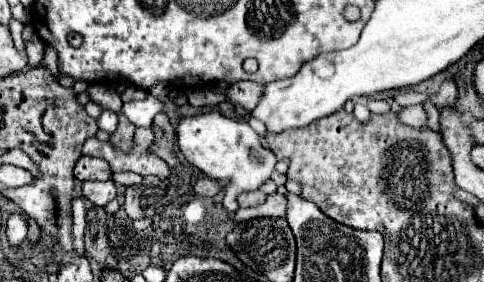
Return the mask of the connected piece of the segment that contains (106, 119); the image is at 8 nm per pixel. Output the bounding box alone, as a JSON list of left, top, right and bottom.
[97,109,117,135]

